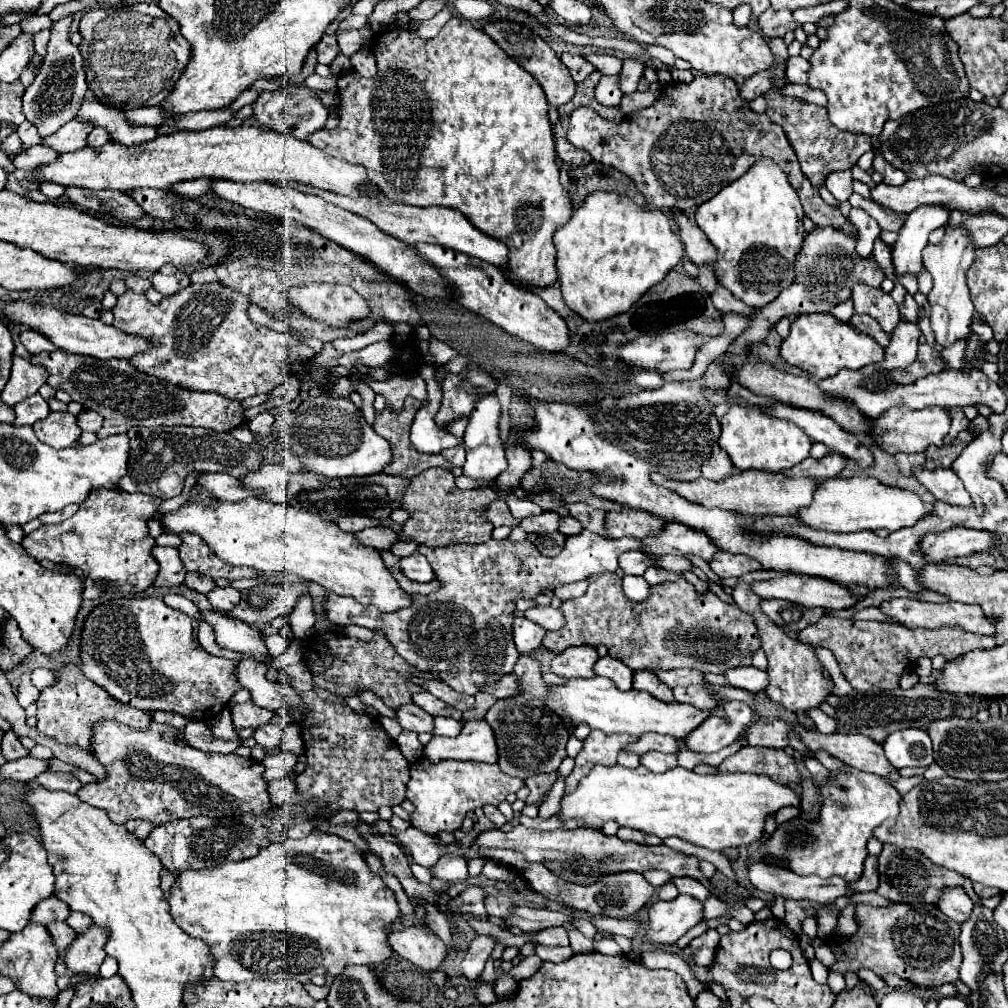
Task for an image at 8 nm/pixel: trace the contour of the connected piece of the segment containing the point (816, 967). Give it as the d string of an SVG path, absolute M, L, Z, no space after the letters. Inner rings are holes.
M811 960L809 962L811 964L811 972L813 972L813 978L817 980L817 982L821 982L821 984L825 984L827 982L827 974L829 974L829 970L819 962L819 960Z

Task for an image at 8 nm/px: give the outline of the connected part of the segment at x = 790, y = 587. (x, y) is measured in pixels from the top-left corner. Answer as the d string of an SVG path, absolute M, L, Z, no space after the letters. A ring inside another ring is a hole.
M781 574L773 580L751 582L751 590L759 598L781 598L805 608L821 606L825 610L841 610L851 608L857 602L845 586L835 586L835 582L827 582L825 578L799 574Z

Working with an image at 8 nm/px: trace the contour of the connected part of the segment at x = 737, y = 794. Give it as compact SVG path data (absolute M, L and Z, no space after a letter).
M597 764L591 774L587 774L579 786L573 792L565 792L561 798L561 808L555 814L561 822L567 820L579 820L587 828L601 830L605 822L615 820L621 828L633 828L641 830L645 834L655 834L659 838L669 838L677 836L683 838L691 844L709 848L709 850L727 850L727 848L737 848L741 844L751 844L761 840L763 834L763 822L767 814L777 812L783 806L799 806L797 794L783 784L773 782L765 774L695 774L693 770L687 768L671 768L663 774L653 774L645 766L625 768L625 766L601 766Z

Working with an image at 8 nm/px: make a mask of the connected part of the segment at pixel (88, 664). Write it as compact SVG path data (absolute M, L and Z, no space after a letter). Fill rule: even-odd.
M109 598L95 606L85 618L81 632L81 670L95 684L103 686L119 702L149 712L175 712L187 718L215 718L241 688L235 682L235 662L211 656L195 638L197 622L187 614L167 606L161 598Z

